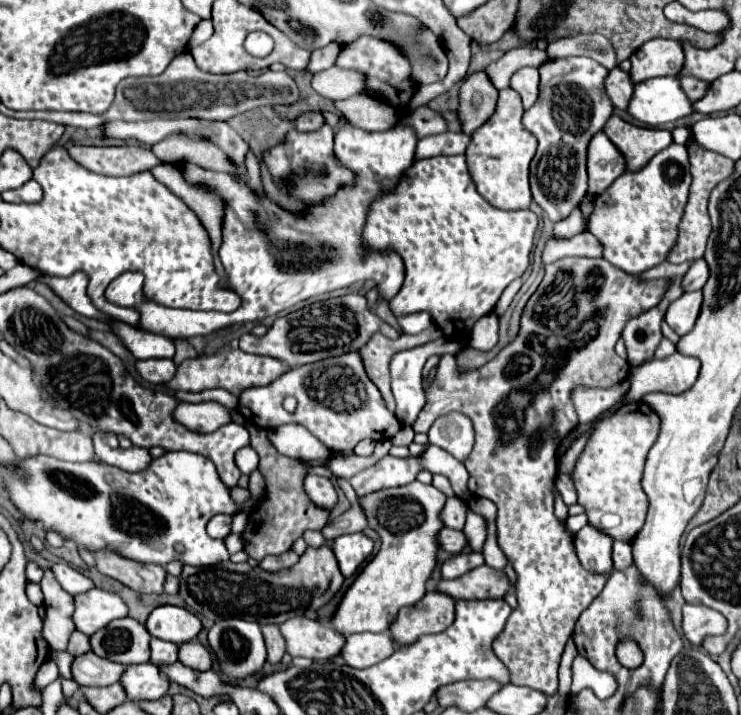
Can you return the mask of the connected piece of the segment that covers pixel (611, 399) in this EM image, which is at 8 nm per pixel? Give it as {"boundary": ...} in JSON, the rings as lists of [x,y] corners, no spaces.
{"boundary":[[[624,379],[624,381],[620,381],[620,383],[616,383],[608,389],[578,387],[578,417],[580,417],[580,423],[592,421],[602,411],[606,411],[608,407],[618,403],[626,395],[628,385],[630,385],[630,381]]]}

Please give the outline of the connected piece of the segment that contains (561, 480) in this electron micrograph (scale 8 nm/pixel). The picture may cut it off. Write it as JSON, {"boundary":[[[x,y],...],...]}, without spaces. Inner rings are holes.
{"boundary":[[[557,475],[555,481],[556,487],[562,495],[562,501],[568,505],[574,505],[576,503],[576,491],[574,491],[574,485],[572,485],[572,479],[570,475]]]}

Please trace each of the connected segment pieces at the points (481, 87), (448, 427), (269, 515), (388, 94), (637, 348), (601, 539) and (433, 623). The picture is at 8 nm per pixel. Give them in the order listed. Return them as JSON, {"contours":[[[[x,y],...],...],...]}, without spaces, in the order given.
{"contours":[[[[476,71],[466,77],[458,93],[458,119],[462,133],[474,133],[480,125],[488,121],[494,113],[498,101],[498,91],[492,87],[484,71]]],[[[448,413],[438,417],[428,431],[430,443],[440,443],[442,449],[452,453],[458,461],[464,461],[474,445],[472,421],[462,413]]],[[[246,425],[250,433],[250,447],[256,449],[260,455],[258,469],[266,477],[266,499],[260,507],[250,515],[246,531],[244,531],[244,549],[256,561],[262,561],[268,555],[280,555],[290,551],[292,543],[302,537],[304,531],[314,529],[320,531],[328,523],[330,509],[320,509],[312,505],[310,497],[304,493],[304,477],[308,475],[308,465],[298,459],[290,459],[280,455],[274,445],[268,441],[264,429],[256,429],[256,425]]],[[[360,37],[360,39],[356,39],[350,45],[346,45],[340,51],[336,65],[344,67],[344,69],[362,71],[366,75],[364,93],[366,95],[376,93],[376,95],[384,97],[386,103],[392,105],[392,107],[404,109],[408,105],[410,97],[416,91],[416,85],[410,81],[410,65],[408,65],[408,59],[392,43],[388,43],[388,41],[378,41],[374,37]]],[[[682,277],[670,279],[670,285],[662,297],[662,301],[652,307],[650,311],[634,317],[628,321],[628,325],[622,331],[622,339],[628,349],[628,363],[630,365],[640,365],[644,359],[652,357],[656,347],[662,341],[662,321],[668,305],[676,301],[684,293],[682,289]]],[[[586,525],[576,533],[576,553],[584,569],[592,573],[606,573],[612,569],[612,539],[600,529]]],[[[428,591],[418,603],[400,609],[390,633],[398,645],[410,645],[420,635],[440,633],[455,618],[454,599],[440,591]]]]}

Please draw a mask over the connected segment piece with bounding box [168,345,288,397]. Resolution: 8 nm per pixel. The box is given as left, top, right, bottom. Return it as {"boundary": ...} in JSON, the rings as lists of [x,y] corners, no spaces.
{"boundary":[[[230,345],[220,347],[214,355],[202,355],[202,357],[194,357],[194,359],[186,359],[178,365],[178,371],[174,375],[174,379],[168,383],[168,387],[172,391],[192,391],[192,393],[200,393],[206,389],[226,389],[232,395],[240,397],[240,393],[244,389],[250,387],[262,387],[262,385],[270,385],[272,381],[276,381],[278,377],[282,377],[286,373],[288,365],[284,365],[284,361],[274,359],[274,357],[266,357],[266,355],[248,355],[240,349],[232,349]]]}

